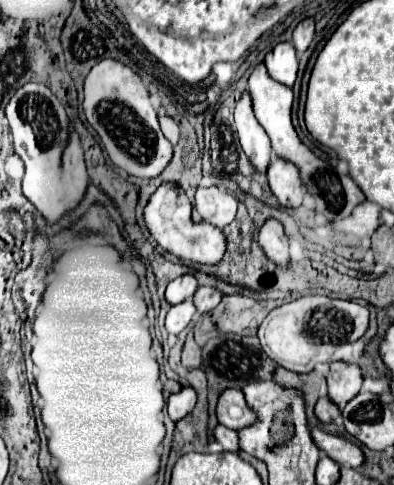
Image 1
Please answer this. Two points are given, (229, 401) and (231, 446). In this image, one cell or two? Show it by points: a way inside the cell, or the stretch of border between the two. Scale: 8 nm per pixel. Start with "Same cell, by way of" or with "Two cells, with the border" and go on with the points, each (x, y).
Two cells, with the border (220, 425), (224, 425), (226, 426), (226, 428), (231, 428), (232, 430), (238, 432)

